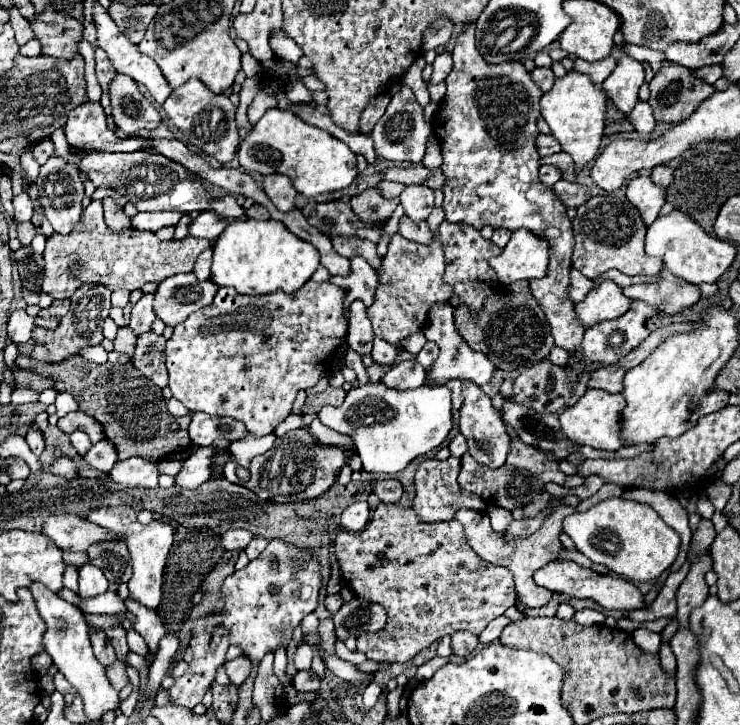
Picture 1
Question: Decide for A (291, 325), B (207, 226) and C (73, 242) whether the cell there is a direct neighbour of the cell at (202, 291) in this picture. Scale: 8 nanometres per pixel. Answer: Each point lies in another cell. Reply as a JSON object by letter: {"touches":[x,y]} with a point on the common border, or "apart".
{"A":{"touches":[198,310]},"B":"apart","C":{"touches":[175,274]}}

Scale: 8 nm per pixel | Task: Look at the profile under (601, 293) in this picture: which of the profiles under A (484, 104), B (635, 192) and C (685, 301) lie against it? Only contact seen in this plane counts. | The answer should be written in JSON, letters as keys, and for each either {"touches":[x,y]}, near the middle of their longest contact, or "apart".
{"A":{"touches":[577,317]},"B":"apart","C":{"touches":[626,295]}}

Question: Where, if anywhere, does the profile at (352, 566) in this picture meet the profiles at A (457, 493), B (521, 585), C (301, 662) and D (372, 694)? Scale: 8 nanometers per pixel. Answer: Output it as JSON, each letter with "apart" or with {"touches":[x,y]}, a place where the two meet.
{"A":{"touches":[429,522]},"B":{"touches":[485,560]},"C":"apart","D":"apart"}

